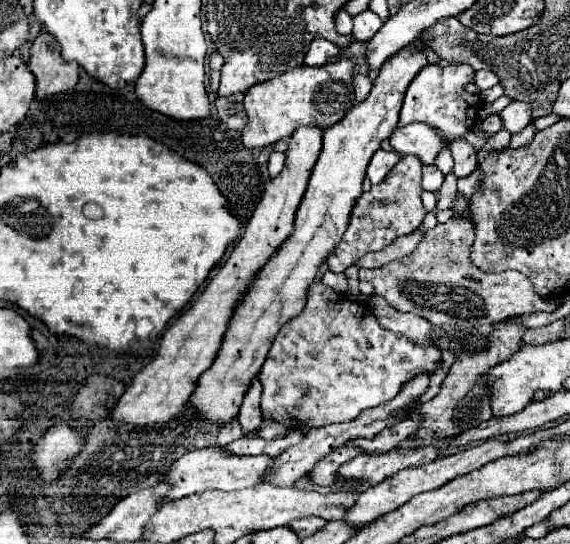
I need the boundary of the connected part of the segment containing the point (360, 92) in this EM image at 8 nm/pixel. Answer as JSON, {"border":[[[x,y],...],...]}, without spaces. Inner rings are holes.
{"border":[[[359,73],[355,75],[355,79],[353,79],[353,89],[355,89],[355,99],[357,99],[357,101],[365,101],[367,95],[369,95],[369,91],[371,91],[371,87],[373,87],[373,83],[371,83],[369,77],[359,75]]]}

